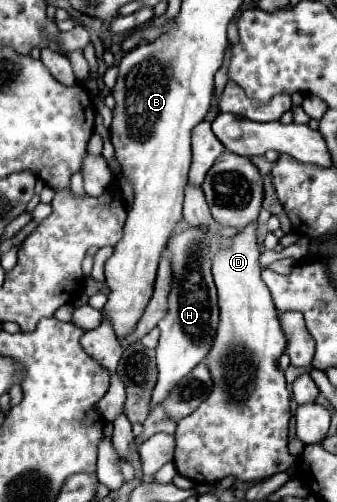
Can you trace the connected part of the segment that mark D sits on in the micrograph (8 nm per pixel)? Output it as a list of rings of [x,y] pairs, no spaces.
[[[251,222],[233,238],[227,238],[225,246],[217,250],[213,258],[213,278],[219,294],[219,326],[207,354],[207,368],[213,378],[213,390],[195,412],[177,422],[173,464],[181,476],[185,476],[185,460],[191,476],[205,482],[217,482],[229,474],[245,482],[263,480],[277,472],[287,472],[295,464],[295,458],[287,450],[291,418],[289,390],[283,372],[277,370],[277,360],[285,352],[287,340],[279,326],[279,316],[271,292],[261,280],[259,256],[261,250],[257,240],[257,222]]]

